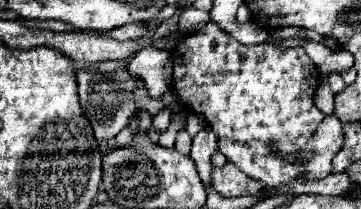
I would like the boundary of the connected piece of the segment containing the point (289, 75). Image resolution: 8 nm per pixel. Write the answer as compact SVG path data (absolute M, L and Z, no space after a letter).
M208 22L196 34L186 34L172 54L194 56L194 64L185 67L186 74L180 81L175 83L173 80L171 90L182 101L180 104L190 109L186 111L202 116L214 130L218 136L218 150L228 162L236 164L244 174L252 176L252 180L260 180L264 188L288 184L304 174L304 162L286 162L286 156L302 150L312 140L326 114L314 106L312 98L318 88L316 66L302 48L278 48L274 44L246 46L234 40L218 24Z

